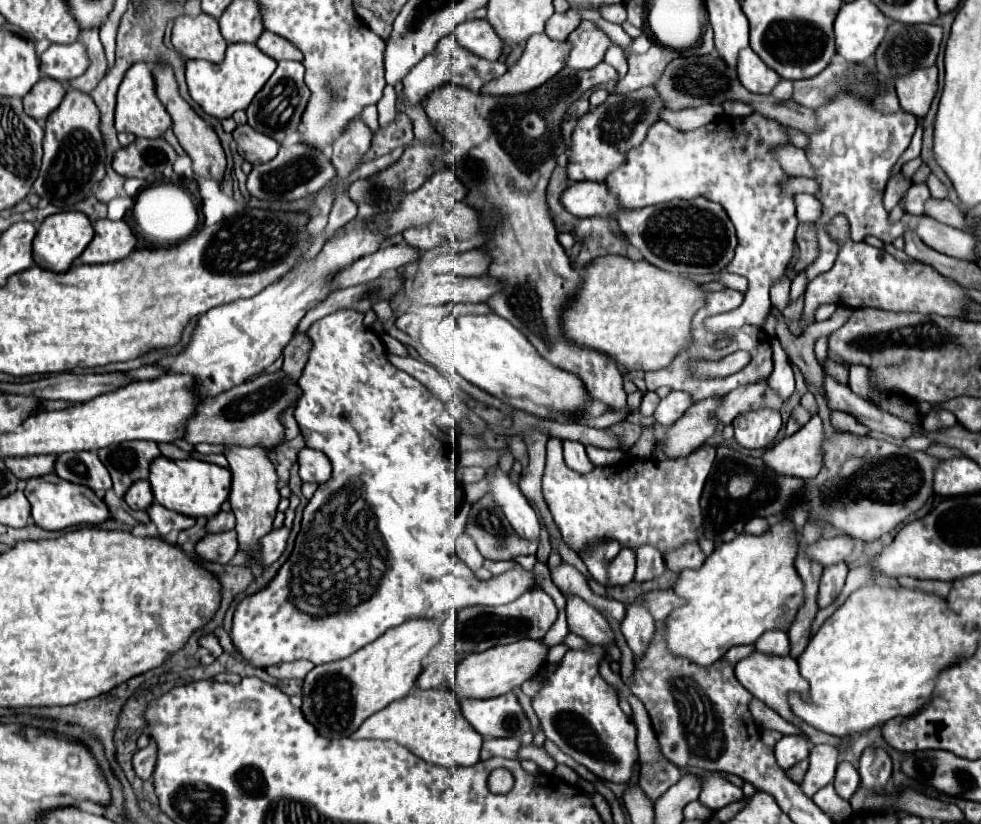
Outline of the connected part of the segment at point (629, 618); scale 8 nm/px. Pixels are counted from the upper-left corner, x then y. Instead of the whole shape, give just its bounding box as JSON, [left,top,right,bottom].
[621,597,655,659]

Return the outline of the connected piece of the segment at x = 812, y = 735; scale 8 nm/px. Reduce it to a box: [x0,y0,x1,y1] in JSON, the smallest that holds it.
[735,651,843,745]

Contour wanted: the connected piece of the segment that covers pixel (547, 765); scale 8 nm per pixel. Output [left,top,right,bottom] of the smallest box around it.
[519,745,555,773]

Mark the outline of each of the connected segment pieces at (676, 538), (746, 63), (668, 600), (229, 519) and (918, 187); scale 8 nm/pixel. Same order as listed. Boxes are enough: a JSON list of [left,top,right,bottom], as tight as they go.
[[543,437,715,551],[737,47,781,93],[643,589,681,623],[205,511,235,533],[905,183,929,215]]

